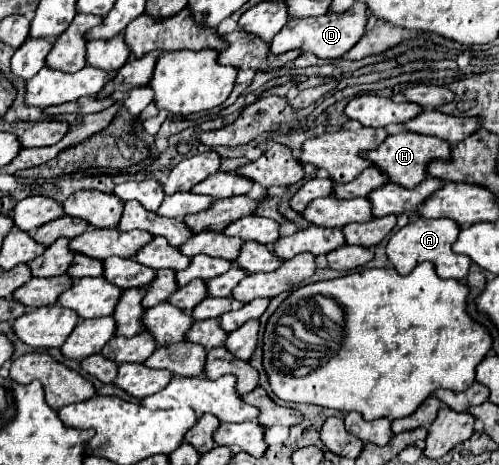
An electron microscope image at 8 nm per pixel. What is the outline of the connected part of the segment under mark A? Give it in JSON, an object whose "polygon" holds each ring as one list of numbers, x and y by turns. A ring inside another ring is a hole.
{"polygon":[[417,219,415,223,405,225,399,229,387,243,387,259,393,265,393,269,401,275,411,273,419,263,429,261,435,265,435,271,441,279,463,279,469,271,471,259,465,255,457,255,451,251,451,245,455,243,459,235,459,225,451,219]]}

